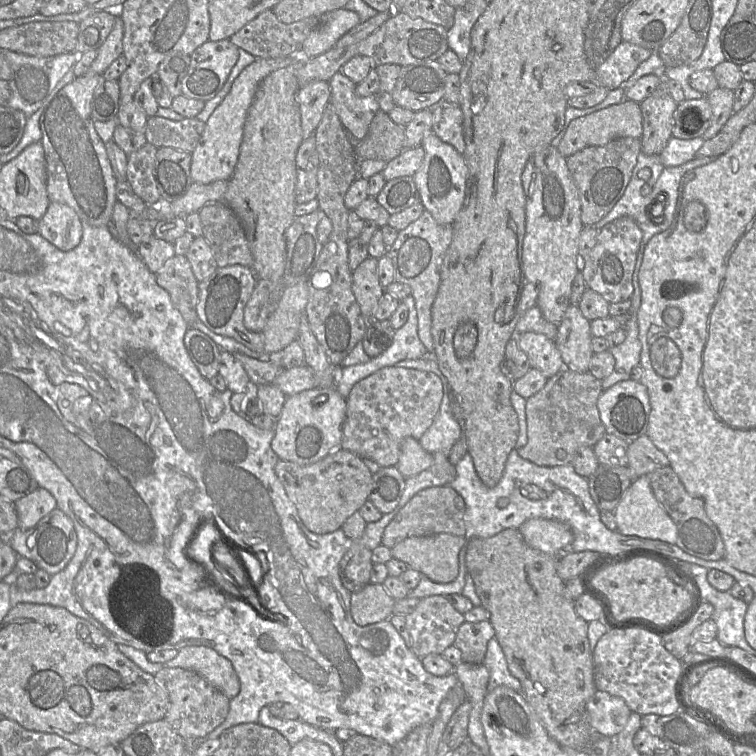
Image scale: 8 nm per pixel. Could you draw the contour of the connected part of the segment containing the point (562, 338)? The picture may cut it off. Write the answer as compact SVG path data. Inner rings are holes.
M570 304L558 324L555 339L565 368L575 372L589 372L590 361L594 354L592 338L591 322L583 316L578 305Z

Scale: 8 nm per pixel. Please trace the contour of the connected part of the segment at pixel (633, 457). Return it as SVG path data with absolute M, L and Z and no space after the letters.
M643 435L628 444L628 466L634 479L649 475L656 469L669 465L666 455L659 450L647 435Z

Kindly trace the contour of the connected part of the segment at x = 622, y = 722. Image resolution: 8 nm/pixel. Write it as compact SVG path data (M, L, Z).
M596 690L587 703L589 723L599 736L616 737L626 726L632 713L620 697Z

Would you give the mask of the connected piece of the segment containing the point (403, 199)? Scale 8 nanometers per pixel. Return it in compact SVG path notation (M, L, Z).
M409 176L386 181L375 199L390 215L400 213L420 202L414 179Z

